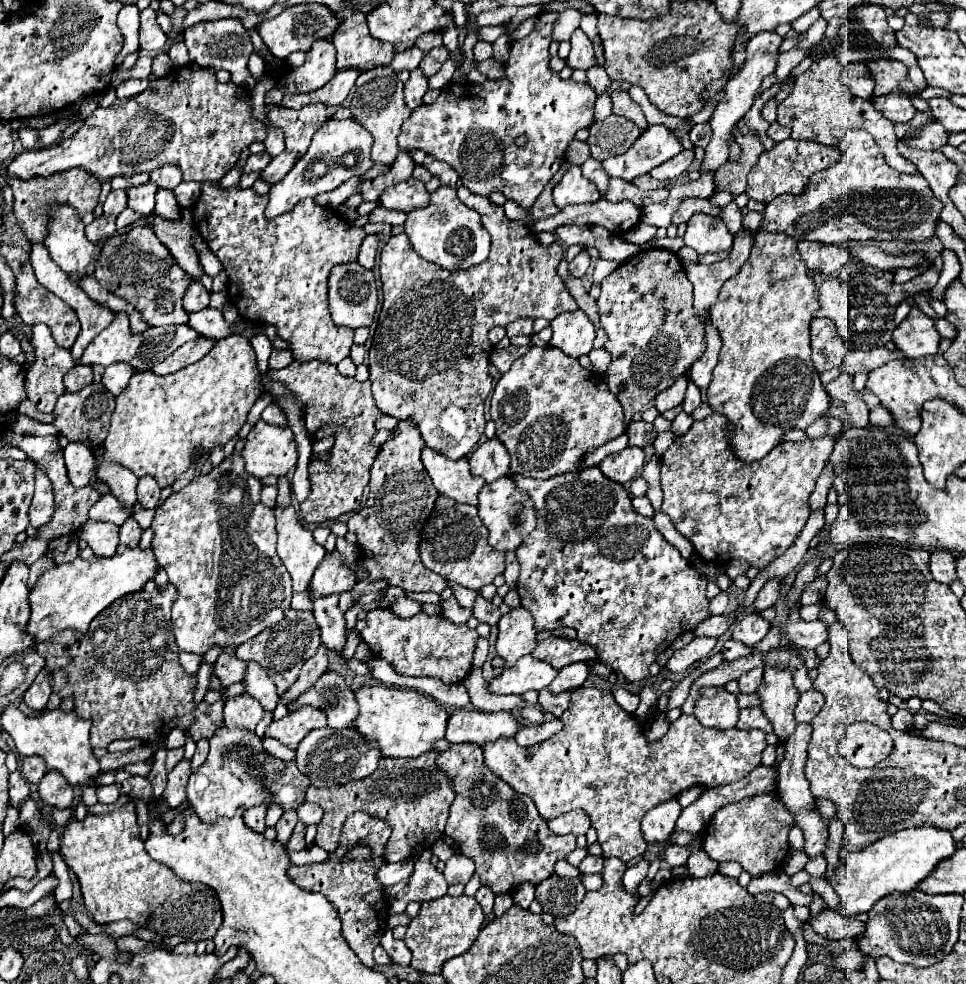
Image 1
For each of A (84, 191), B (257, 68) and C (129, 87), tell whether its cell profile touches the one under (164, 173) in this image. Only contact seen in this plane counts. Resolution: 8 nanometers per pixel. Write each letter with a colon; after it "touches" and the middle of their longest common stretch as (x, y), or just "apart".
A: apart
B: apart
C: apart

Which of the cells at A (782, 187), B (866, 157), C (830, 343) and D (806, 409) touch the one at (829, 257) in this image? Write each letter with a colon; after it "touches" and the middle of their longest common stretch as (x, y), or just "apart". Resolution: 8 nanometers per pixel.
A: apart
B: touches (820, 242)
C: apart
D: touches (801, 257)

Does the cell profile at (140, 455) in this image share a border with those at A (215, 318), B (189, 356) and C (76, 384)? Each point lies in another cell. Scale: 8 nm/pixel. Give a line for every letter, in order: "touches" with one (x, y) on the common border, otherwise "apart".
A: touches (225, 337)
B: touches (184, 366)
C: apart

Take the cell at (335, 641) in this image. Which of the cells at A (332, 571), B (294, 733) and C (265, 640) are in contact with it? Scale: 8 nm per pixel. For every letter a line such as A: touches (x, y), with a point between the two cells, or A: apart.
A: touches (325, 595)
B: apart
C: touches (318, 626)

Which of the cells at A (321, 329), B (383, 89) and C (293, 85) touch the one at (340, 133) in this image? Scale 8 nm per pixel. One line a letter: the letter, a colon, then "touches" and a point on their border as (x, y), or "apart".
A: touches (284, 212)
B: touches (369, 134)
C: apart

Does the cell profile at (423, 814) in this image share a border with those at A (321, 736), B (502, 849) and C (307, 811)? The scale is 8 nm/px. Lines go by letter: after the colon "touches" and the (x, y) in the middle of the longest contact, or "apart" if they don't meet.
A: touches (350, 780)
B: touches (451, 788)
C: touches (319, 806)

